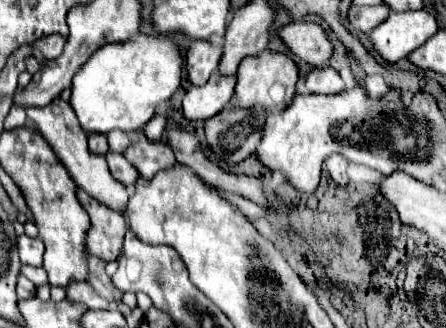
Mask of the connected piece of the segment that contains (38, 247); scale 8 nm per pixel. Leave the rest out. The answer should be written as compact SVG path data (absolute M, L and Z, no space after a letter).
M23 234L17 240L17 248L19 248L19 256L21 256L23 264L41 266L41 260L43 260L43 240L29 238L27 234Z

